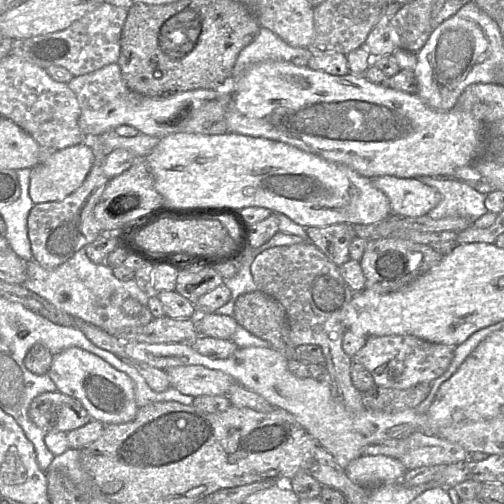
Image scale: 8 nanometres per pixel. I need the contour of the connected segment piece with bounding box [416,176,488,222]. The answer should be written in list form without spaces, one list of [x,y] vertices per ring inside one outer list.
[[[419,176],[416,178],[441,194],[440,203],[426,214],[432,219],[459,216],[474,222],[488,211],[484,204],[486,195],[462,181],[452,177]]]

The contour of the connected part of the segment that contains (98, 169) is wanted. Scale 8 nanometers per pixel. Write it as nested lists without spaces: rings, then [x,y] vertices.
[[[96,154],[94,156],[95,160],[89,174],[75,192],[62,201],[35,204],[28,215],[27,231],[33,261],[45,269],[58,267],[70,259],[79,249],[86,247],[102,234],[101,228],[94,217],[94,208],[110,179],[103,172],[103,160],[105,158],[99,157]]]

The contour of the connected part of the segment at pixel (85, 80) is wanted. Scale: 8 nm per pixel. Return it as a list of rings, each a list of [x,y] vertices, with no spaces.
[[[117,64],[106,65],[94,72],[75,76],[68,83],[79,106],[79,126],[86,138],[95,138],[113,132],[121,125],[135,127],[140,133],[164,137],[173,133],[173,124],[190,106],[214,100],[223,89],[195,89],[163,98],[138,94],[128,88]]]

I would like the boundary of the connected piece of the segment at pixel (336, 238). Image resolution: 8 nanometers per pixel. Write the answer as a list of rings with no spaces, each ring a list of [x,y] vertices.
[[[339,223],[327,227],[308,227],[306,233],[306,242],[315,245],[337,267],[350,260],[349,245],[356,237],[353,225]]]

